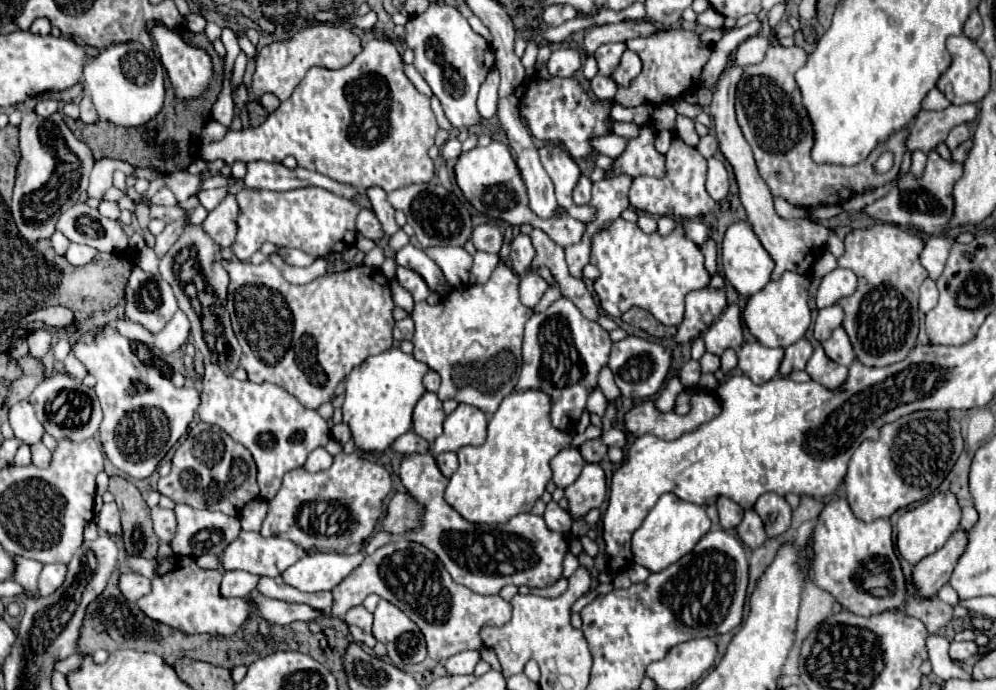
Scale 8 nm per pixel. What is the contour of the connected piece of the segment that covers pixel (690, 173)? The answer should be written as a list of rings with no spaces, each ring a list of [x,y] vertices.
[[[675,137],[667,151],[667,175],[661,179],[655,177],[637,177],[629,189],[629,201],[637,211],[647,211],[651,215],[671,215],[681,219],[691,219],[697,215],[705,215],[713,211],[717,205],[709,193],[705,191],[705,175],[707,175],[707,159],[695,149],[689,147],[683,139]]]

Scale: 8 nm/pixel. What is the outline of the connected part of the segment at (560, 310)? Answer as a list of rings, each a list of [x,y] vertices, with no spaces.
[[[559,297],[547,311],[533,313],[525,325],[523,369],[517,389],[539,389],[551,395],[553,425],[571,429],[585,411],[589,391],[597,387],[599,371],[609,363],[611,347],[613,341],[609,331],[605,331],[599,323],[585,319],[569,297]]]

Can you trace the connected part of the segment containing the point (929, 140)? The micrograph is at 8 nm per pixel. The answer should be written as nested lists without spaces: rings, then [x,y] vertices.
[[[951,105],[945,111],[921,111],[909,127],[905,147],[909,153],[933,151],[943,143],[949,131],[959,123],[969,123],[977,117],[977,105]]]

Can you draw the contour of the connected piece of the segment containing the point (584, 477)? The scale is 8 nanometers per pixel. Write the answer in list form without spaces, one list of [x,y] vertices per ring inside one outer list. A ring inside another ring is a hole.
[[[587,463],[575,483],[565,489],[571,515],[585,515],[587,511],[601,507],[607,497],[607,481],[601,465]]]

